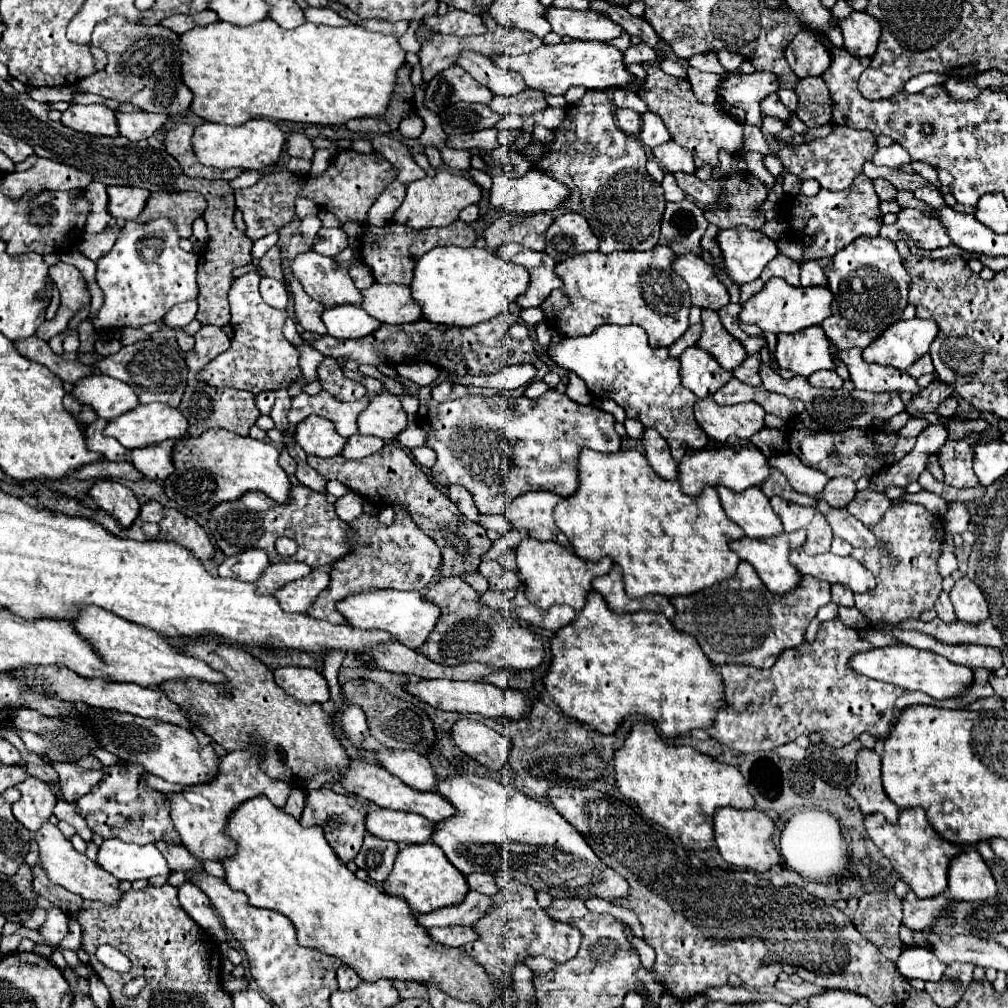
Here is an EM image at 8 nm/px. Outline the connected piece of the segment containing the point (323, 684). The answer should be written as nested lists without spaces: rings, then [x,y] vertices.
[[[279,667],[275,669],[275,683],[301,703],[325,703],[329,701],[327,681],[315,669],[305,667]]]

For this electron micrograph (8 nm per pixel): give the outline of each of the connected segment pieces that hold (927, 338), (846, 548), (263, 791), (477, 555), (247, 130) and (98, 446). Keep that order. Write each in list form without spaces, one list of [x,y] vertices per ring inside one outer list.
[[[909,319],[897,321],[871,347],[863,349],[863,359],[867,363],[891,365],[895,369],[907,369],[921,355],[929,351],[937,335],[937,323],[931,319]]]
[[[833,537],[833,543],[831,543],[831,553],[835,555],[841,555],[841,557],[847,557],[851,553],[851,545],[845,541],[845,539],[839,539],[839,537]]]
[[[249,745],[243,751],[233,751],[219,763],[217,777],[207,785],[195,785],[185,789],[183,793],[171,793],[171,819],[175,823],[175,829],[181,835],[181,841],[185,849],[195,855],[199,861],[223,861],[227,857],[233,857],[237,851],[237,843],[227,835],[227,823],[233,811],[253,799],[253,797],[267,797],[275,807],[283,809],[289,797],[291,787],[283,781],[271,779],[265,775],[265,771],[259,767],[261,753],[257,745]]]
[[[385,443],[379,453],[373,453],[365,459],[351,461],[341,455],[321,459],[321,457],[309,455],[307,463],[317,473],[321,473],[327,481],[337,479],[351,491],[363,495],[365,499],[371,499],[375,507],[393,505],[393,503],[403,505],[409,511],[411,519],[419,525],[419,529],[423,529],[441,549],[441,553],[443,553],[441,579],[461,575],[463,571],[477,571],[477,567],[481,563],[481,555],[491,547],[491,541],[489,541],[485,529],[473,521],[463,519],[463,515],[459,515],[459,509],[455,507],[455,503],[451,503],[451,499],[447,499],[447,495],[443,495],[429,481],[429,477],[421,471],[421,467],[417,467],[417,463],[409,457],[409,453],[393,443]]]
[[[249,119],[243,125],[231,127],[231,125],[217,125],[217,123],[201,123],[195,127],[193,133],[193,151],[197,159],[207,167],[217,169],[269,169],[277,163],[283,145],[285,145],[285,133],[269,119]]]
[[[97,419],[95,423],[91,423],[91,427],[85,429],[87,447],[91,451],[103,455],[107,461],[127,461],[127,449],[121,447],[119,441],[103,435],[105,425],[107,425],[105,419]]]

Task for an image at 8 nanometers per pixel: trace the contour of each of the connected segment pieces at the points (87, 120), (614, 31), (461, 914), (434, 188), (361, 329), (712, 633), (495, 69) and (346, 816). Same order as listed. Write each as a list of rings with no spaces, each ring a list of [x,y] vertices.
[[[69,105],[69,109],[61,113],[61,123],[79,133],[117,135],[115,113],[105,105]]]
[[[547,7],[545,19],[551,23],[553,31],[561,37],[569,35],[571,39],[581,41],[611,41],[623,33],[623,29],[613,23],[607,15],[597,11],[575,11],[575,9],[557,9]]]
[[[469,891],[461,905],[453,905],[453,907],[437,909],[433,913],[417,915],[417,921],[427,929],[431,929],[431,927],[447,927],[447,925],[473,927],[481,917],[487,915],[487,911],[491,911],[493,905],[495,903],[493,903],[491,897],[481,895],[477,891]]]
[[[441,171],[435,177],[425,177],[425,179],[413,181],[407,187],[405,201],[395,211],[393,221],[399,223],[399,225],[407,225],[411,229],[447,227],[447,225],[451,225],[459,217],[461,209],[465,209],[467,205],[477,203],[479,199],[481,199],[481,189],[473,181],[469,181],[469,179],[461,177],[461,175],[453,175],[453,173]]]
[[[339,305],[329,307],[321,315],[327,333],[337,339],[355,339],[365,337],[377,331],[381,325],[375,323],[359,305]]]
[[[741,561],[733,577],[687,597],[673,597],[671,603],[677,611],[673,625],[677,631],[693,635],[711,663],[737,663],[769,669],[781,651],[803,643],[809,621],[819,607],[831,601],[829,587],[831,585],[821,579],[803,575],[793,591],[775,595],[765,589],[755,569]]]
[[[461,51],[455,65],[463,67],[477,83],[485,85],[495,95],[517,95],[527,89],[523,79],[519,79],[519,73],[501,69],[489,57],[477,55],[475,51]]]
[[[317,789],[307,793],[307,801],[305,801],[305,811],[301,815],[299,821],[303,827],[315,827],[319,825],[325,833],[325,839],[329,841],[329,845],[335,849],[337,857],[347,863],[351,859],[355,859],[355,855],[361,849],[363,837],[367,835],[365,831],[365,807],[359,799],[351,797],[351,795],[337,795],[331,789]]]

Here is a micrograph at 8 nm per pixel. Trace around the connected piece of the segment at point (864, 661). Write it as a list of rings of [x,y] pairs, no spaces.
[[[909,645],[875,647],[875,649],[853,655],[849,663],[855,671],[859,671],[861,675],[865,675],[869,679],[885,681],[885,683],[897,685],[901,689],[917,689],[917,691],[923,691],[939,701],[957,697],[961,691],[965,691],[973,683],[971,669],[967,669],[963,665],[955,665],[933,651],[923,651],[923,649],[915,649]]]

